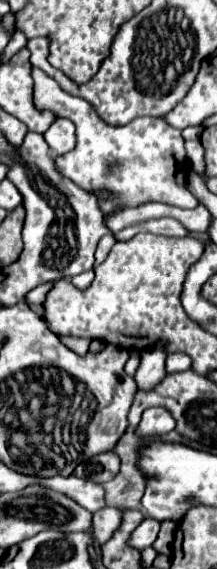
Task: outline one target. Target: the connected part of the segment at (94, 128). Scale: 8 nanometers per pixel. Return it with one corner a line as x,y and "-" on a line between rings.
36,66
32,68
32,78
36,106
70,118
76,124
76,148
54,158
56,170
88,192
102,188
114,192
114,200
100,202
104,214
118,206
130,208
146,202
164,202
178,208
198,206
198,200
184,188
186,152
180,130
172,128
162,118
138,118
138,122
126,126
108,126
100,116
96,116
86,100
60,90
56,80
46,76
42,70
36,70

